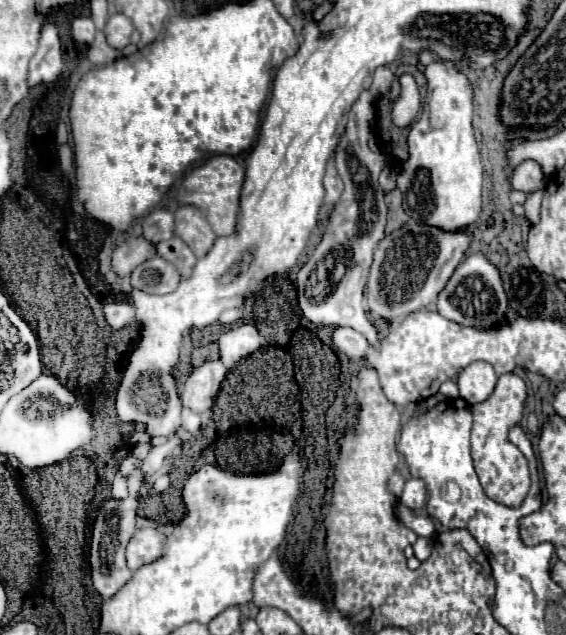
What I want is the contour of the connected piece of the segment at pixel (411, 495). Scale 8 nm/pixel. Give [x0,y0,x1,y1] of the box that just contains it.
[400,479,426,511]

